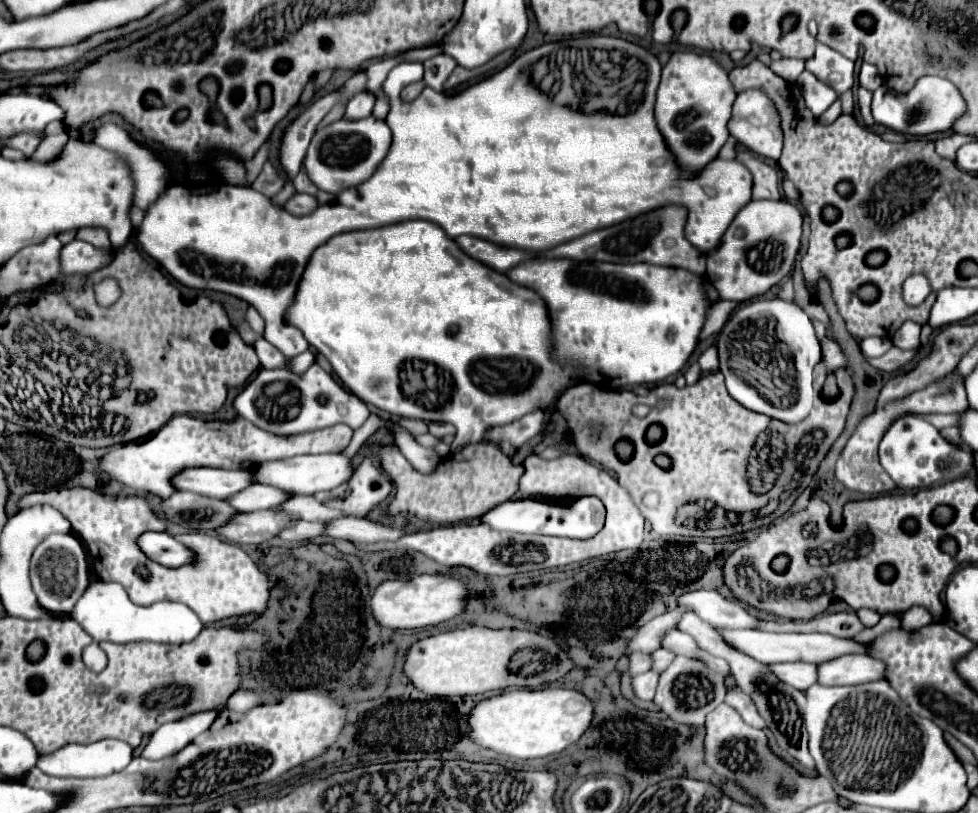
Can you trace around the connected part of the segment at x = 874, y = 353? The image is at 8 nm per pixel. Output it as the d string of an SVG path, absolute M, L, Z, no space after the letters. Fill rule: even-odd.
M864 338L860 342L860 350L864 356L872 356L872 358L878 358L882 354L886 354L888 350L892 348L892 340L890 338Z

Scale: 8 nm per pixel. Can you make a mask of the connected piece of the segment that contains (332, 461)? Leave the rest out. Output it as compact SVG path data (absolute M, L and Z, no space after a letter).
M318 454L318 456L294 456L286 460L262 462L254 470L254 484L274 484L282 488L282 492L290 492L290 496L306 496L316 494L320 490L332 490L346 482L352 474L352 460L342 454Z

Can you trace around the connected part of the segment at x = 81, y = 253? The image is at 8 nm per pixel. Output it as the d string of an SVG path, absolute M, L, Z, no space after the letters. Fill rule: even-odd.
M72 240L60 250L60 274L88 274L108 264L108 250L98 250L82 240Z

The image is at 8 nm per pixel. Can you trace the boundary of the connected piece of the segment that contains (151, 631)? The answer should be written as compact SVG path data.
M94 580L74 610L72 616L96 642L160 642L160 644L182 644L192 642L204 624L198 620L198 616L186 606L178 602L156 602L150 606L136 606L130 602L126 590L116 582L102 582Z

